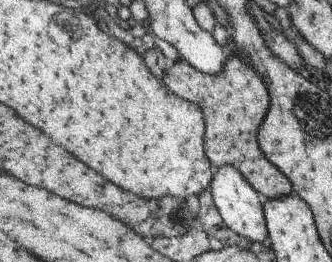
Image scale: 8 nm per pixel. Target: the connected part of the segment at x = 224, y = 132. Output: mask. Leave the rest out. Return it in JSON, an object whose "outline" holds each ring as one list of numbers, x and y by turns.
{"outline":[[229,55,221,70,210,75,195,70,188,62,178,58,168,62,162,72,161,82,174,95,189,102,197,102,203,110,203,148,213,166,234,166,253,190,269,200,293,193,289,180,263,156,256,141,258,126,268,109,269,95,263,79,251,64,245,64,239,57]]}

